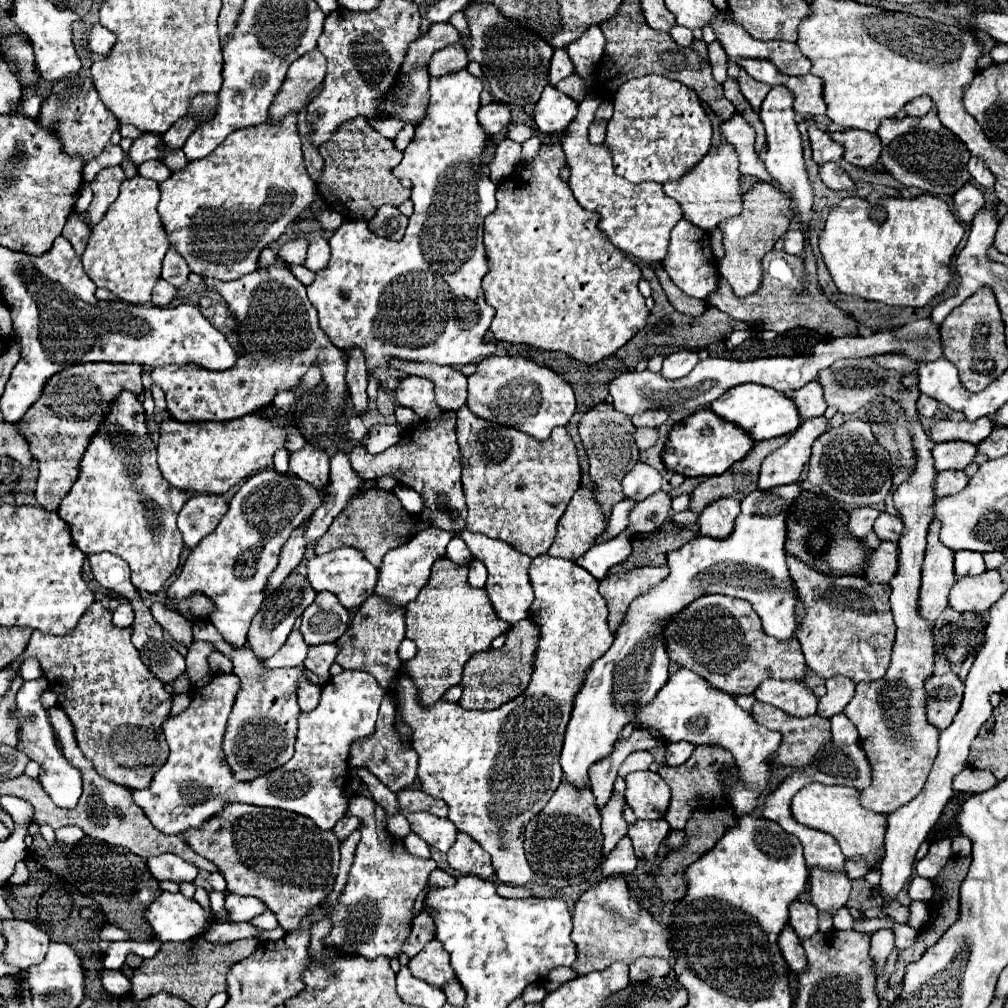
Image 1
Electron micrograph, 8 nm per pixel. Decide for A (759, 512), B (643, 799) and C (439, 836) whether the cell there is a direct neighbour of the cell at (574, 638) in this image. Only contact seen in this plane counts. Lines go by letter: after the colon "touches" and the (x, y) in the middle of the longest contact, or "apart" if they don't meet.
A: touches (572, 705)
B: apart
C: touches (453, 823)

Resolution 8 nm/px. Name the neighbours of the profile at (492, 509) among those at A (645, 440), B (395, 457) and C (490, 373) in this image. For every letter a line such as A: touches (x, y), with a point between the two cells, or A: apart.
A: apart
B: touches (461, 471)
C: touches (512, 427)

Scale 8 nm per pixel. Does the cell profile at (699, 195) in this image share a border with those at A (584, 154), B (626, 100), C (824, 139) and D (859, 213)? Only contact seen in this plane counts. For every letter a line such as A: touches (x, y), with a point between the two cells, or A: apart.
A: touches (673, 199)
B: touches (688, 171)
C: apart
D: apart

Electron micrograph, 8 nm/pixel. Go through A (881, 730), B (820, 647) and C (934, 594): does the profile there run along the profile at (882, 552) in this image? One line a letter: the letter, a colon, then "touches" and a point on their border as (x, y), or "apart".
A: touches (897, 561)
B: touches (873, 581)
C: apart

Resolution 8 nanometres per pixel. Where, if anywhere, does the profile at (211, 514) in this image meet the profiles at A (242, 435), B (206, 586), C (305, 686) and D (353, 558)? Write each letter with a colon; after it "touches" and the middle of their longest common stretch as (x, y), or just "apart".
A: touches (206, 493)
B: touches (211, 531)
C: apart
D: apart

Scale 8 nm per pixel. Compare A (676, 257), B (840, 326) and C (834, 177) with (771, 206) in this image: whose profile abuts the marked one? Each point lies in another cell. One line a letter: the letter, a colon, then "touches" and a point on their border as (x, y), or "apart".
A: touches (717, 269)
B: touches (760, 279)
C: apart

